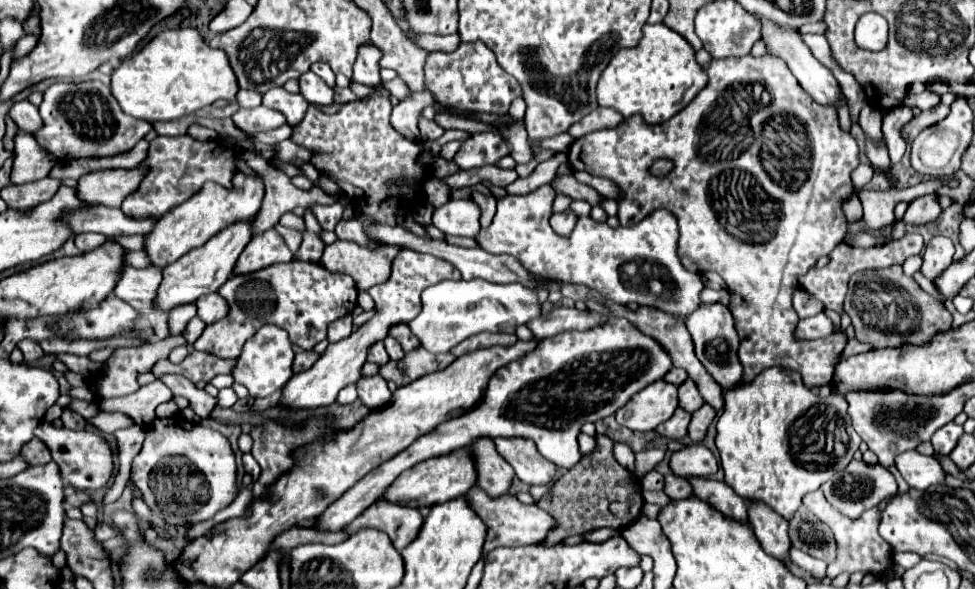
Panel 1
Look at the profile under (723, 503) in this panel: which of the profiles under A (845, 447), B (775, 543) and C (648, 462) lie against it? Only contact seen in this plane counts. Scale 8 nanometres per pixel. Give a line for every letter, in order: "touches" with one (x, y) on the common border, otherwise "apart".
A: touches (735, 492)
B: touches (747, 514)
C: apart

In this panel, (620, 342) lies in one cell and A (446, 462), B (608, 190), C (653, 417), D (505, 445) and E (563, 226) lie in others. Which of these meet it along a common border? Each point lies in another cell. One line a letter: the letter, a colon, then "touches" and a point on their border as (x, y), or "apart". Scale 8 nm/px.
A: touches (418, 463)
B: apart
C: touches (636, 393)
D: touches (534, 444)
E: apart

